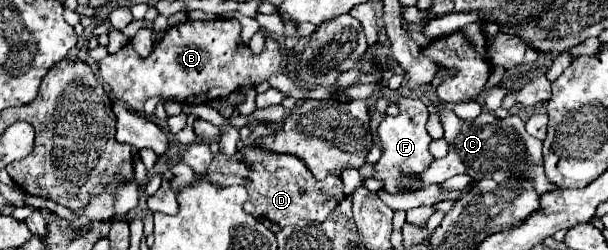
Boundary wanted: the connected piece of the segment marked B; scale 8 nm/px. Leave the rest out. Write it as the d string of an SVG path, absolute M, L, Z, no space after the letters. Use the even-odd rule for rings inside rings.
M219 19L219 21L185 21L177 27L173 27L159 43L155 43L153 53L147 59L141 59L131 45L125 45L119 53L105 57L99 61L99 73L103 81L109 85L115 99L123 101L131 111L141 113L143 105L149 97L165 97L173 99L177 103L205 103L219 97L229 97L239 87L249 87L251 83L259 85L267 81L269 75L275 75L281 71L283 51L277 41L267 39L265 49L261 55L253 55L251 49L241 41L241 25L237 19Z

